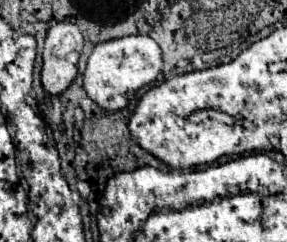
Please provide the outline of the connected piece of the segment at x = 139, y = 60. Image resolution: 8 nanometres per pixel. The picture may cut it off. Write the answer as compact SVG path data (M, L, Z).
M150 36L114 38L114 42L102 42L102 46L94 46L84 72L84 90L104 110L122 110L142 86L158 78L160 70L162 50Z

